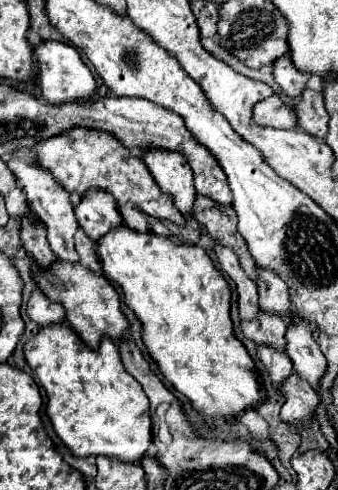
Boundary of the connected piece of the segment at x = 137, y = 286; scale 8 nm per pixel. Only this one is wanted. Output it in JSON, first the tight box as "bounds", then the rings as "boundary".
{"bounds":[74,188,264,420],"boundary":[[[92,188],[82,196],[80,204],[74,206],[74,214],[78,224],[90,236],[90,240],[98,240],[102,236],[96,242],[102,274],[110,282],[116,282],[122,288],[126,306],[142,320],[144,326],[142,338],[150,356],[158,364],[164,378],[192,402],[192,406],[202,414],[202,418],[224,420],[228,416],[236,416],[238,412],[260,404],[264,400],[264,390],[258,384],[254,362],[248,356],[244,344],[234,336],[232,330],[232,320],[230,320],[232,290],[224,280],[224,276],[212,264],[208,252],[194,244],[178,244],[172,238],[164,238],[154,232],[136,232],[128,228],[126,224],[122,224],[124,220],[116,208],[114,198],[110,198],[108,192],[98,188]]]}

